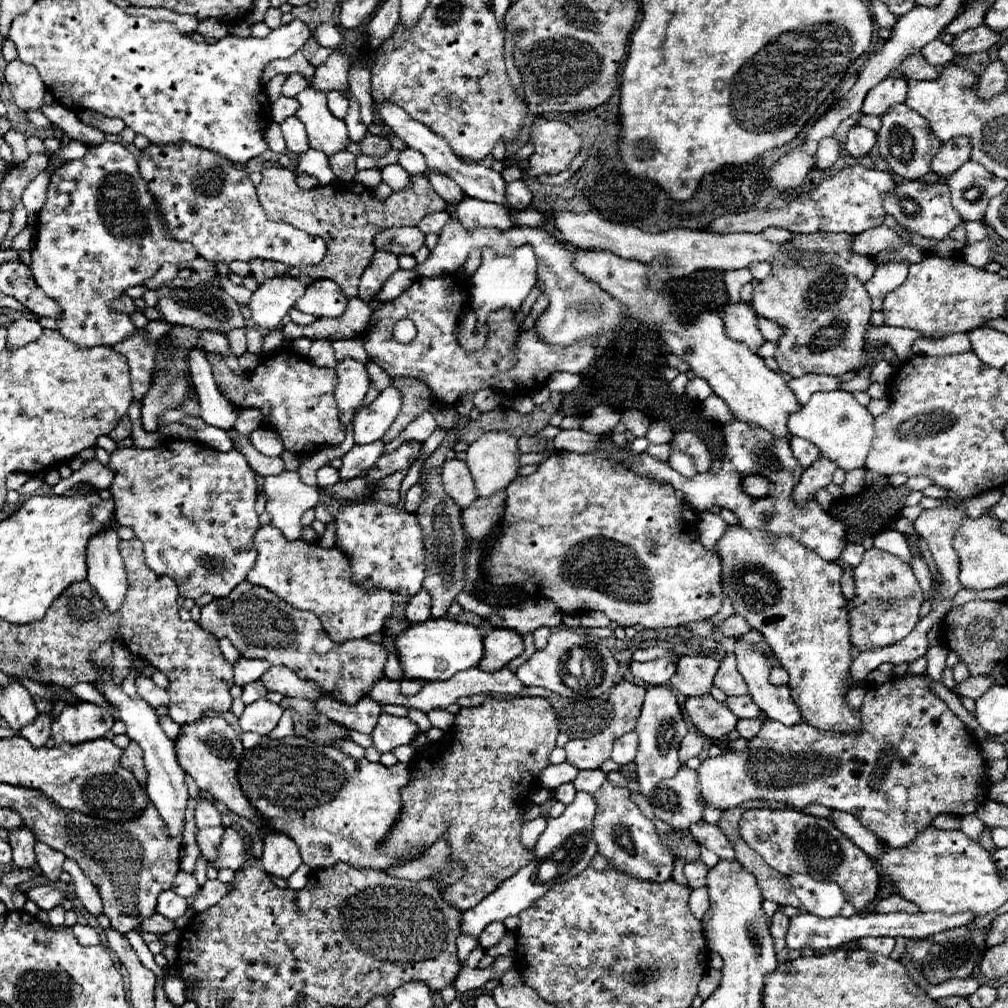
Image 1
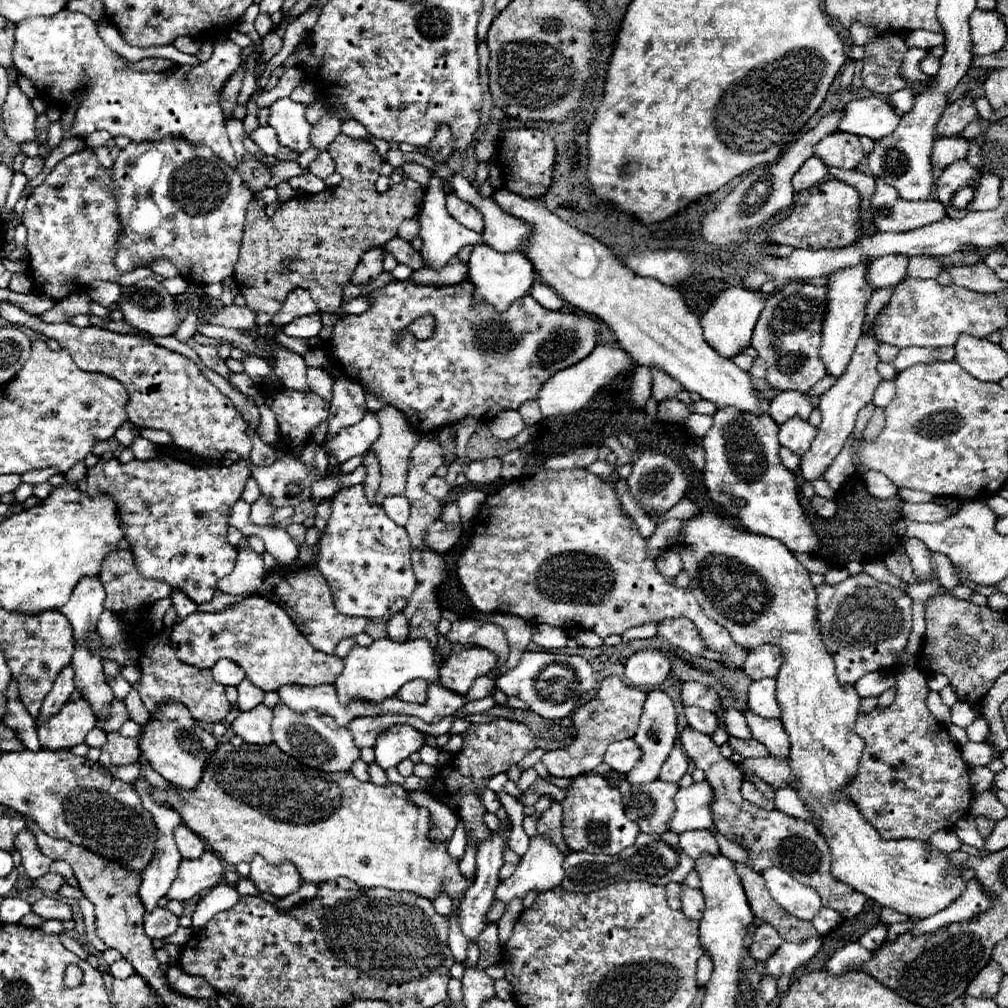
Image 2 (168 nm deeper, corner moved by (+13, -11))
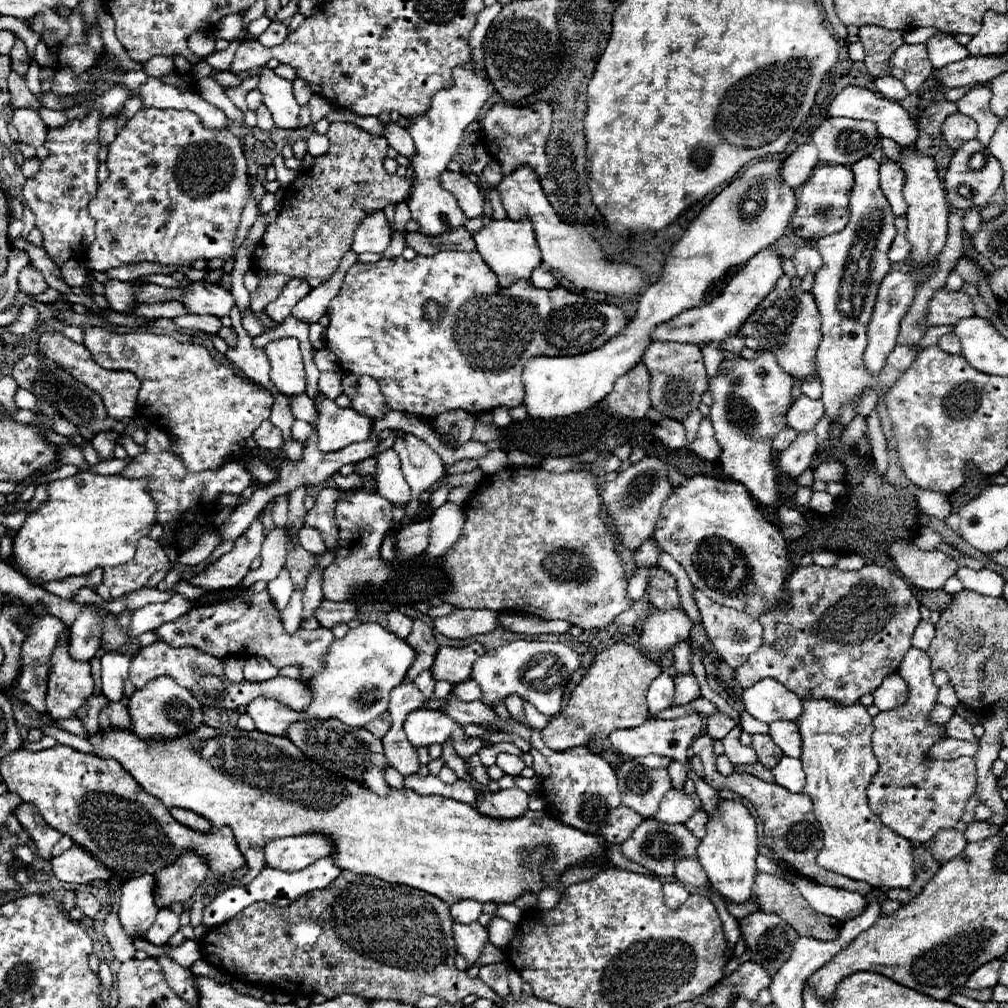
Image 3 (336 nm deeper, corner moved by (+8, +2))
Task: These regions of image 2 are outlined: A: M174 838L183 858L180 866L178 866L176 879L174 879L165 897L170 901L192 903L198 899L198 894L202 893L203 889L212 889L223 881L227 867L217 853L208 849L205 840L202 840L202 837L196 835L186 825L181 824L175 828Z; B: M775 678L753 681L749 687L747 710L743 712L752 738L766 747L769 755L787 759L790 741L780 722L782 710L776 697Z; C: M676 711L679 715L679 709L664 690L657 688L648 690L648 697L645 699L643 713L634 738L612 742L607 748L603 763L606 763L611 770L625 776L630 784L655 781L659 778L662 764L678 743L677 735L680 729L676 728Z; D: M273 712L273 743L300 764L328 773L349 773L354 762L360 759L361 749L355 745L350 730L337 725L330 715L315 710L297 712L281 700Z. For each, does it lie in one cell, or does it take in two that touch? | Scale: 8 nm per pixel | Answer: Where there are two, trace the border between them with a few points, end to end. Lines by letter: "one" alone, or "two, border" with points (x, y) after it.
A: two, border (207, 849), (195, 858), (183, 858)
B: two, border (747, 710), (764, 718), (779, 719)
C: two, border (633, 738), (642, 753), (637, 763), (624, 775)
D: one

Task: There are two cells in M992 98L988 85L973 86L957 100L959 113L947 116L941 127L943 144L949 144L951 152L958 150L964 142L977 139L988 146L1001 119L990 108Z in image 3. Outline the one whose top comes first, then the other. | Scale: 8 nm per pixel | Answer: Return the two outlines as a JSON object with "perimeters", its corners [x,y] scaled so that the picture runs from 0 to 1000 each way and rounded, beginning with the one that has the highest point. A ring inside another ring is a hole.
{"perimeters":[[[[973,83],[969,86],[965,85],[952,99],[948,100],[951,112],[970,123],[968,138],[977,146],[982,143],[983,136],[993,121],[982,107],[983,97],[984,92],[980,84]]],[[[948,112],[939,115],[934,126],[936,143],[941,143],[943,151],[950,149],[956,141],[966,139],[970,132],[970,123],[965,118]]]]}

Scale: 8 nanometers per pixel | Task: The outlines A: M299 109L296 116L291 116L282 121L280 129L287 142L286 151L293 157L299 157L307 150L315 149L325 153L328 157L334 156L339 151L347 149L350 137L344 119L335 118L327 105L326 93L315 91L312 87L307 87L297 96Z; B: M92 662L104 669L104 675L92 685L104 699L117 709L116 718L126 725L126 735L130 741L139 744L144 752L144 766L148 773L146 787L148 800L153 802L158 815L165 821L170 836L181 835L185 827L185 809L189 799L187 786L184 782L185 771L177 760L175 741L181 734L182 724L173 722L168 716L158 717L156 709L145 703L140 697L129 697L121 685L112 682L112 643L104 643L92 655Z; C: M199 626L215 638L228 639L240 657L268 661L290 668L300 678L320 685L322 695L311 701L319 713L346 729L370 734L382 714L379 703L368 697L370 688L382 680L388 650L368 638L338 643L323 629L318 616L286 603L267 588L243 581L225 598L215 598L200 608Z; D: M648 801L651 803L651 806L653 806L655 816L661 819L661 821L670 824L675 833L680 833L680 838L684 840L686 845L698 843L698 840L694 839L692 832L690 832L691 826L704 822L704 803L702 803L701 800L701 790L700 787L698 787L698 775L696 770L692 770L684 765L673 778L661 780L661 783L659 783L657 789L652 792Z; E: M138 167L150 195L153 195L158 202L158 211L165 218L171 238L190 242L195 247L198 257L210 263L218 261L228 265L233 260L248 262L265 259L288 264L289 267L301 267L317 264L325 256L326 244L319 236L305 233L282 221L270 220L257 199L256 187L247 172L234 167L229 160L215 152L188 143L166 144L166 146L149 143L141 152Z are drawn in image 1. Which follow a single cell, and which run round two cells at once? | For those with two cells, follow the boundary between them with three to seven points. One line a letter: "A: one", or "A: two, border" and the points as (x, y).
A: two, border (295, 117), (304, 125), (310, 148)
B: two, border (159, 717), (160, 727), (174, 741)
C: two, border (323, 694), (325, 693), (347, 705), (353, 705), (364, 695), (367, 695)
D: one
E: one

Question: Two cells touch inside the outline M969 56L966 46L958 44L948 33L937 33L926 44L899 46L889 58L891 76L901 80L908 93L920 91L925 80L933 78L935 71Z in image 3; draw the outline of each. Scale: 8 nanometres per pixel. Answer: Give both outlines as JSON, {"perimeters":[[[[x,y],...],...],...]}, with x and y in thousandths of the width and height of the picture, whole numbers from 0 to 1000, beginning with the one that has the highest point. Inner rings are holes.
{"perimeters":[[[[930,33],[920,40],[919,46],[924,64],[929,70],[961,56],[958,46],[950,44],[946,35],[940,33]]],[[[900,44],[892,46],[882,58],[884,75],[894,79],[901,92],[913,90],[918,79],[926,77],[927,69],[920,53],[919,44]]]]}

